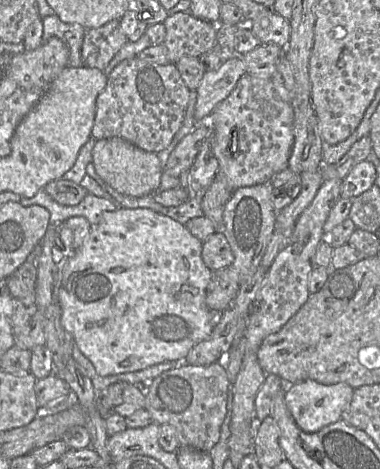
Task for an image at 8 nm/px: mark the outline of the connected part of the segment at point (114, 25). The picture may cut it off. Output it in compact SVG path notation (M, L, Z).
M120 19L87 29L81 48L82 66L104 70L127 41Z

